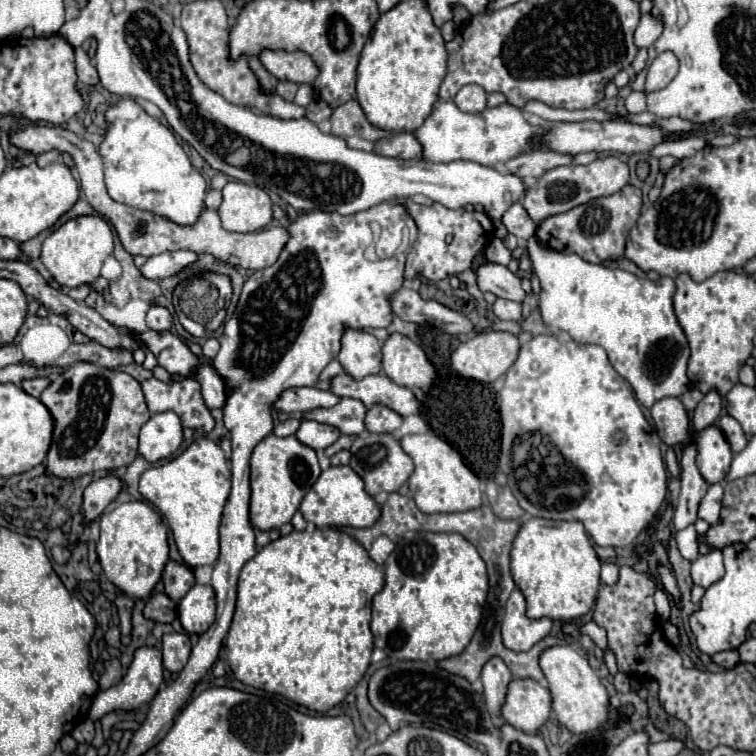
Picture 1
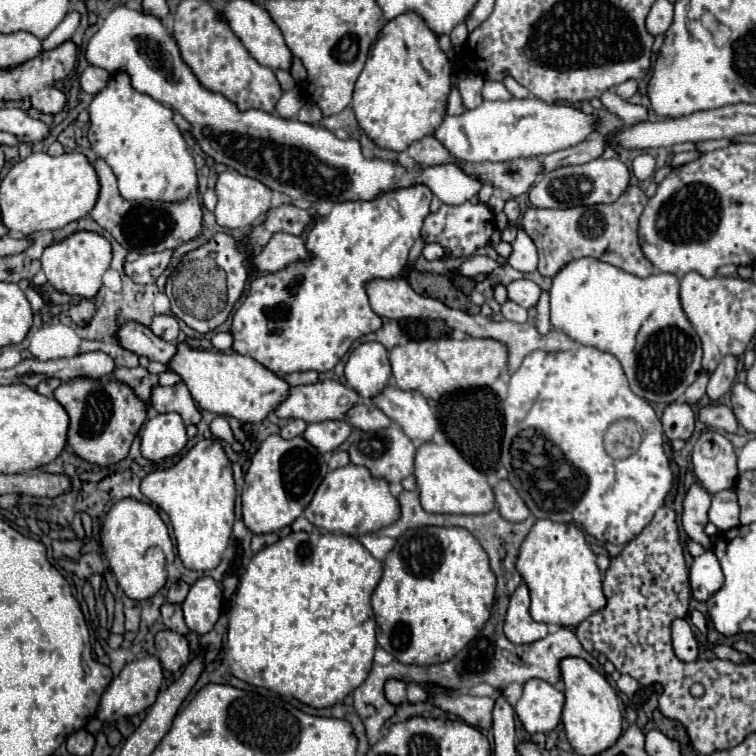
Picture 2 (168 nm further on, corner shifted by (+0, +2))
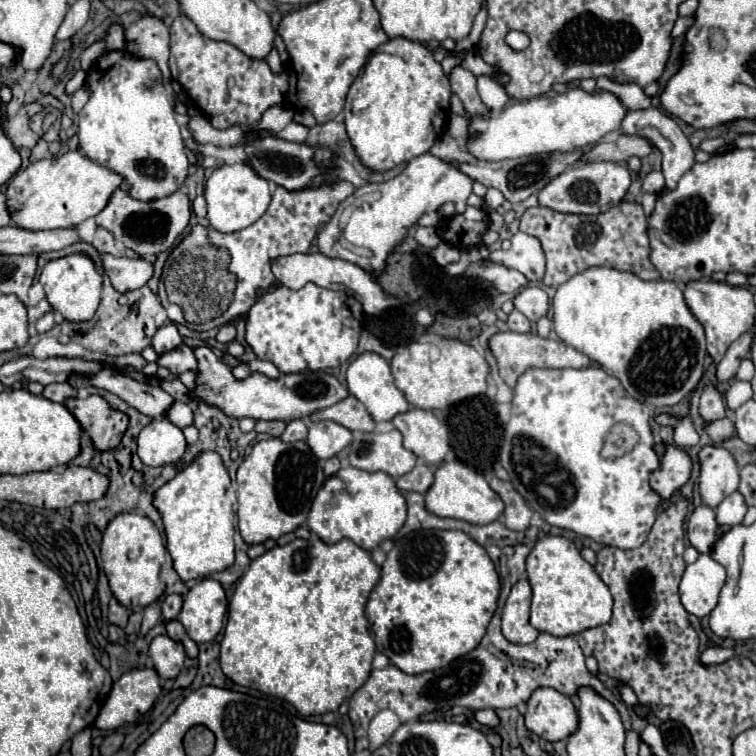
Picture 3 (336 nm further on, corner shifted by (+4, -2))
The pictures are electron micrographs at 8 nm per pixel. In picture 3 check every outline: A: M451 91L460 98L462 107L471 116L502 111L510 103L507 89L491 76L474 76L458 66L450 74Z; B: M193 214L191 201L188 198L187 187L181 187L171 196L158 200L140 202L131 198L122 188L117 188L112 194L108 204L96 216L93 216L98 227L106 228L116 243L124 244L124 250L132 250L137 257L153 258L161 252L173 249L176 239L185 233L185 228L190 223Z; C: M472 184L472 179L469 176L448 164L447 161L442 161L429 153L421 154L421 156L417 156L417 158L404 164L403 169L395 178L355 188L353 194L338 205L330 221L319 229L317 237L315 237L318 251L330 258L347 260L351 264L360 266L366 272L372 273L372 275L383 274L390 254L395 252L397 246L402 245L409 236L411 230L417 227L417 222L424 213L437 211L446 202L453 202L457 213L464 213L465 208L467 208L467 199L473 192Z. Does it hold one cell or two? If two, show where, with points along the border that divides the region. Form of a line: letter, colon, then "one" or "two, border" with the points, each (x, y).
A: two, border (478, 77), (476, 91), (490, 113)
B: one
C: one

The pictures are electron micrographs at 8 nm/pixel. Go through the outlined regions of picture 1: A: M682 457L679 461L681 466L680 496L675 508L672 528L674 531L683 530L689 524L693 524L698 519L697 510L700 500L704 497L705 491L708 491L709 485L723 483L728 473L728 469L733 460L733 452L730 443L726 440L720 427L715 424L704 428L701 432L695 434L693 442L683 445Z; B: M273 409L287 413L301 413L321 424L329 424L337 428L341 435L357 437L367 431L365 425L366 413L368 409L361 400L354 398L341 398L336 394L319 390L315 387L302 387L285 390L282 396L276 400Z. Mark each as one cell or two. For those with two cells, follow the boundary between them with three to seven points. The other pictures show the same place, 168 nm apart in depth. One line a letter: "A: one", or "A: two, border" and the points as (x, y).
A: two, border (693, 440), (697, 449), (695, 464), (708, 485)
B: two, border (341, 399), (330, 407), (312, 409), (306, 414)

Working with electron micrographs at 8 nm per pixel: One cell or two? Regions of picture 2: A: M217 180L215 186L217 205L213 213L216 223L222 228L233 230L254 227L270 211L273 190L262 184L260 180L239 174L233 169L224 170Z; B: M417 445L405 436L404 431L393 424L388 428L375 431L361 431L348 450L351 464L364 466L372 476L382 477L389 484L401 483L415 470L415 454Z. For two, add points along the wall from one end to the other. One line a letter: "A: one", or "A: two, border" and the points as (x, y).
A: one
B: one

